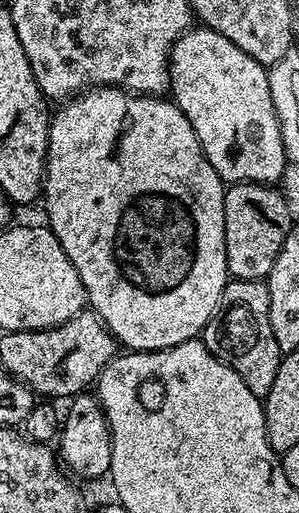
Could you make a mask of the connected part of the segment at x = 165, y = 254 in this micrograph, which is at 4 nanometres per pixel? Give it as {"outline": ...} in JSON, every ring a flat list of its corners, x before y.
{"outline":[[93,87,57,109,60,110,57,113,55,110,48,122,48,158,44,161,42,202,44,213,48,216,47,228,51,229,58,243,62,243,62,251,68,253,70,263,74,263,80,272,91,312,103,319,112,336,128,351,162,351,199,338,212,318,212,310,218,307,220,292,228,285,230,274,226,263,226,231,222,227,222,182,206,164,204,153,196,144,194,127,190,127,186,118,180,116,175,101,149,99,121,88]]}

